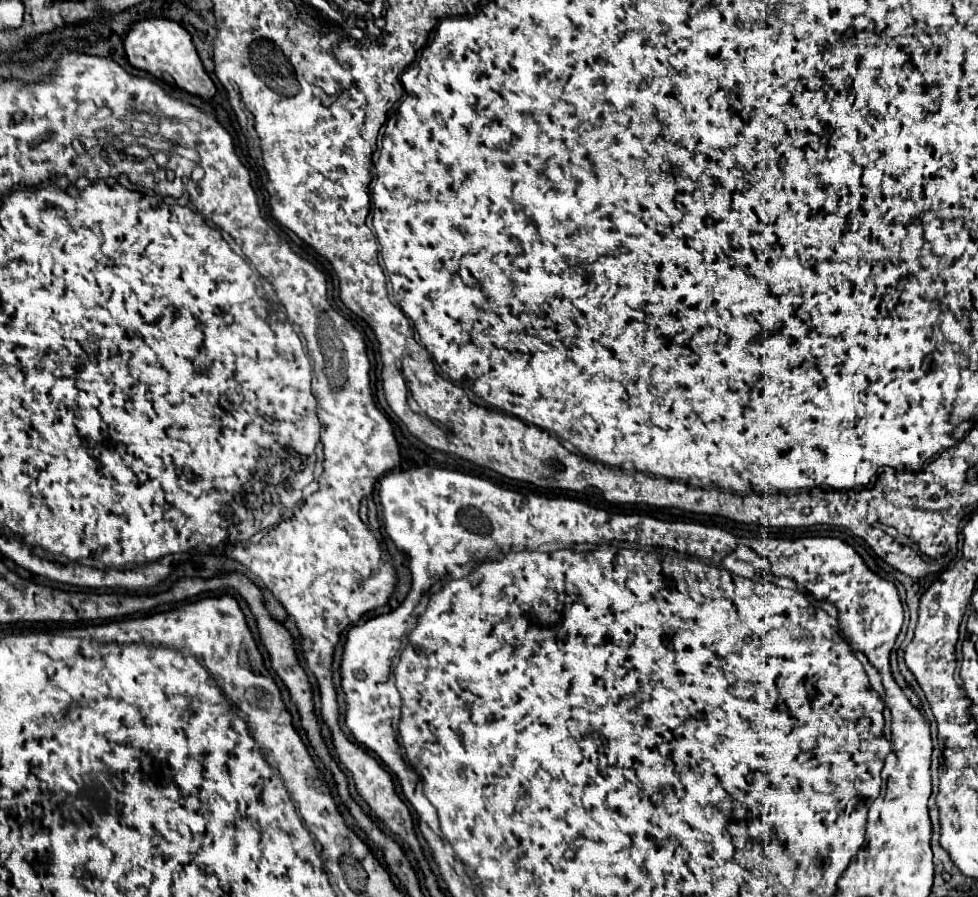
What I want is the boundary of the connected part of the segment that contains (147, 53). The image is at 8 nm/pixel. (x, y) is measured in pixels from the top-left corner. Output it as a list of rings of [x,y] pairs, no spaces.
[[[164,18],[138,22],[128,32],[124,46],[126,46],[128,62],[132,64],[132,68],[144,70],[160,80],[170,76],[170,78],[174,78],[174,82],[180,90],[194,94],[202,100],[212,100],[212,96],[216,94],[216,86],[210,80],[210,76],[206,74],[206,70],[198,58],[198,52],[190,40],[190,34],[180,24],[176,24],[172,20],[164,20]]]

